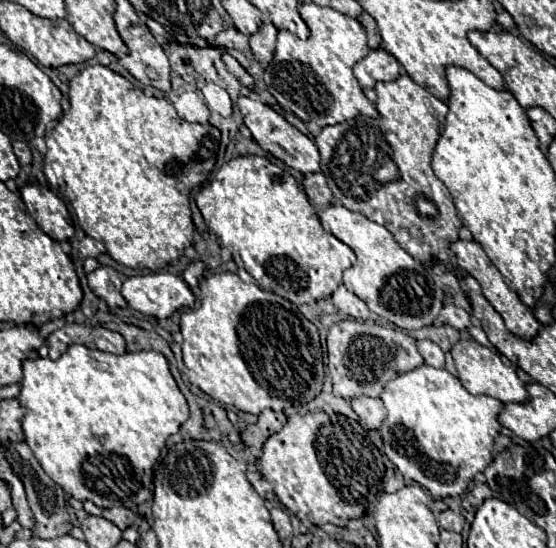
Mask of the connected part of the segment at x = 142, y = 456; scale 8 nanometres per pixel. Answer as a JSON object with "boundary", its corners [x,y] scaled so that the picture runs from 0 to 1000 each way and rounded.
{"boundary":[[[126,630],[101,659],[86,651],[47,655],[40,677],[43,688],[32,732],[50,746],[40,768],[43,801],[97,881],[126,907],[165,914],[176,925],[230,925],[245,932],[252,918],[273,907],[277,845],[288,834],[299,801],[320,790],[324,776],[338,765],[335,728],[291,644],[248,641],[201,648],[151,630]]]}

